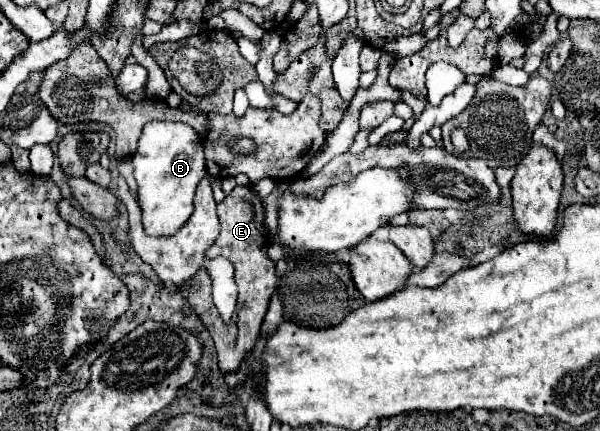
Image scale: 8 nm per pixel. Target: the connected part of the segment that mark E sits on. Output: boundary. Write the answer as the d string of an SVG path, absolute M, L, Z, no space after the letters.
M237 185L219 205L217 205L217 213L221 219L221 233L215 239L215 243L205 251L205 257L227 257L233 267L235 267L235 281L239 287L239 305L233 313L233 317L225 323L219 313L217 307L211 301L211 289L209 283L203 283L203 279L209 281L209 273L203 269L199 275L195 275L197 285L189 287L189 305L193 307L193 311L199 315L199 319L203 321L203 325L207 327L207 331L211 333L213 341L215 341L215 349L217 349L217 357L219 357L219 367L223 373L233 373L239 369L241 361L247 357L247 353L255 347L257 339L259 339L259 331L261 331L261 321L265 317L267 311L267 303L269 297L275 291L275 263L267 257L265 249L267 249L267 225L265 225L265 207L261 197L257 197L257 191L253 189L253 185Z

